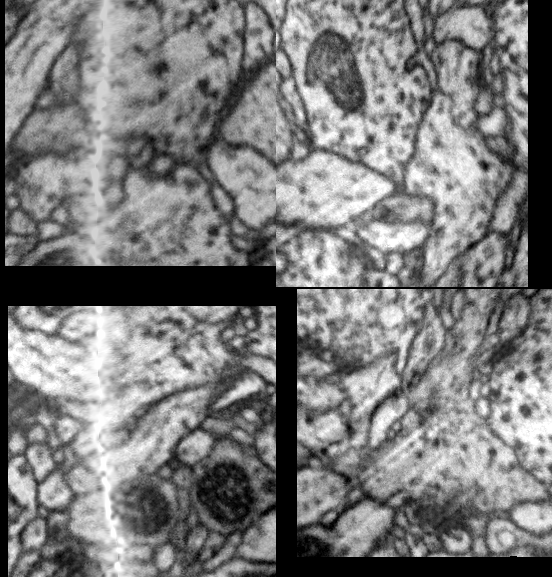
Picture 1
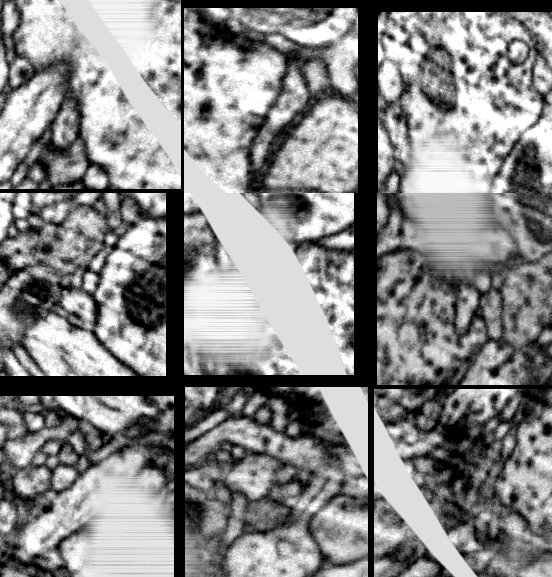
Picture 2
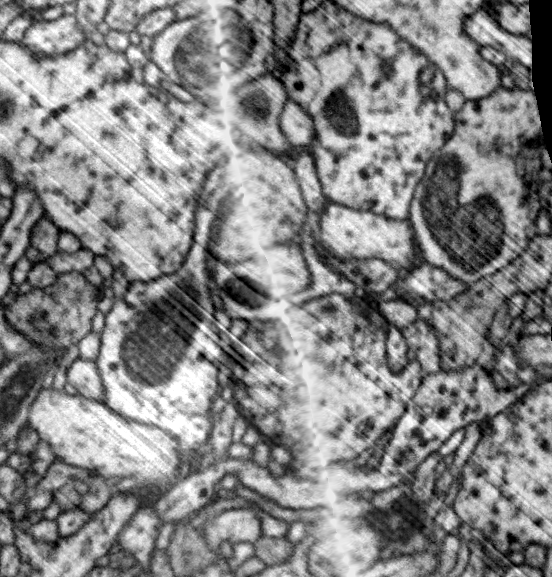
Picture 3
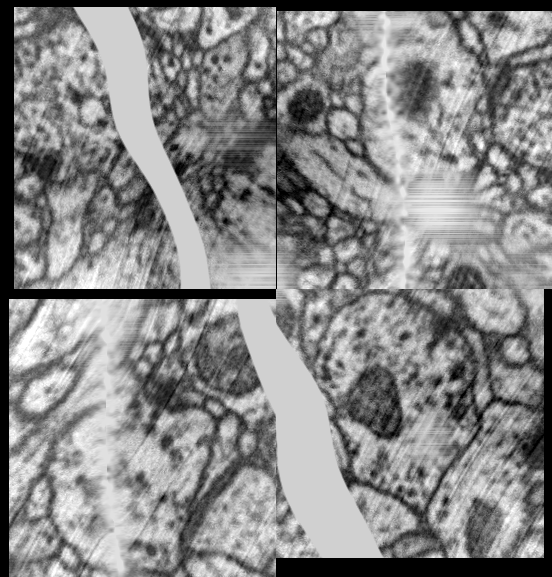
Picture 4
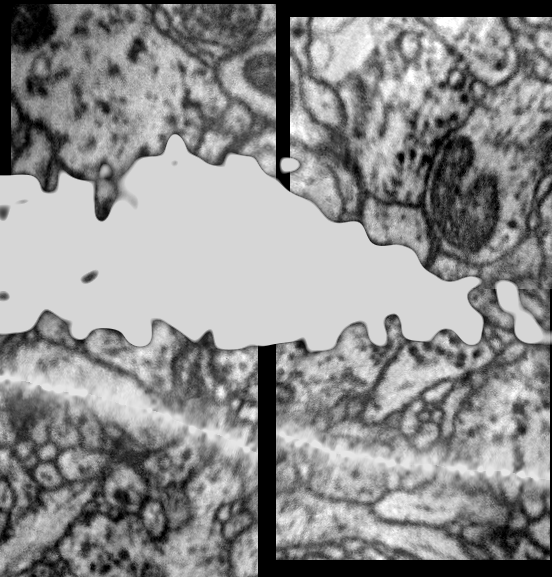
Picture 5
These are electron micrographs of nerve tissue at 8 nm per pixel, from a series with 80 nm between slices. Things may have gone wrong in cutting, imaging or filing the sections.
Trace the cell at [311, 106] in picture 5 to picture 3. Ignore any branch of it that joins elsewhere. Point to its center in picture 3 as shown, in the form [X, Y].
[296, 125]

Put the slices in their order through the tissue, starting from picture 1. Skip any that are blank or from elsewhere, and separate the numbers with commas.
1, 4, 2, 3, 5

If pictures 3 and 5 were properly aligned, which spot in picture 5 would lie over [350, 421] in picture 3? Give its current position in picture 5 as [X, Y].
[337, 364]

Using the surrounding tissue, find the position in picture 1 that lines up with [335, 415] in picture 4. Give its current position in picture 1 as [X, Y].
[296, 80]

